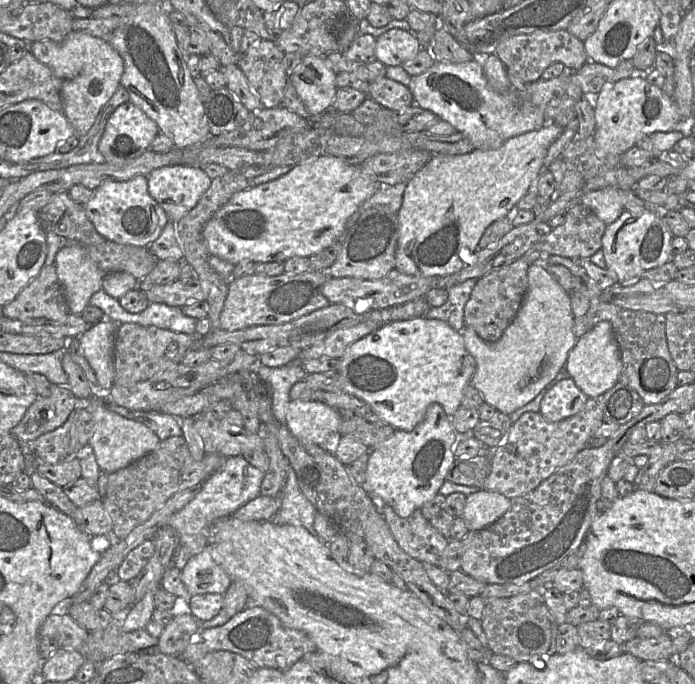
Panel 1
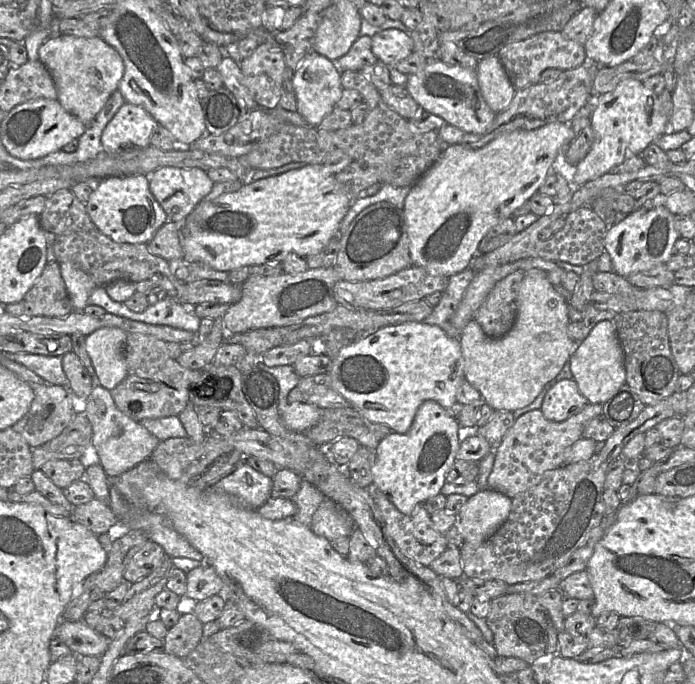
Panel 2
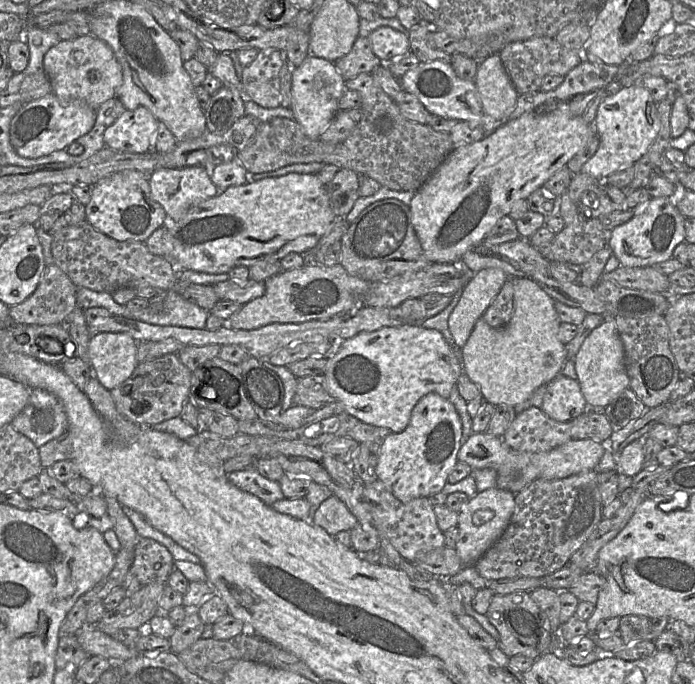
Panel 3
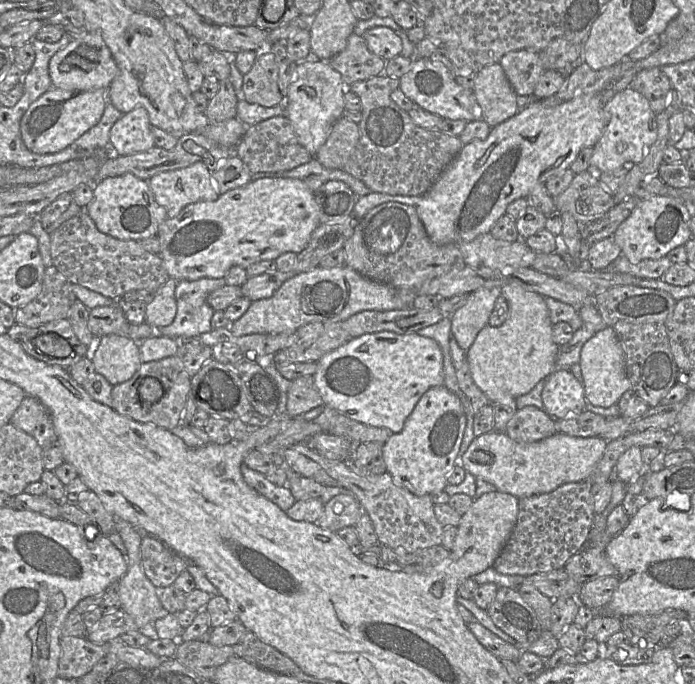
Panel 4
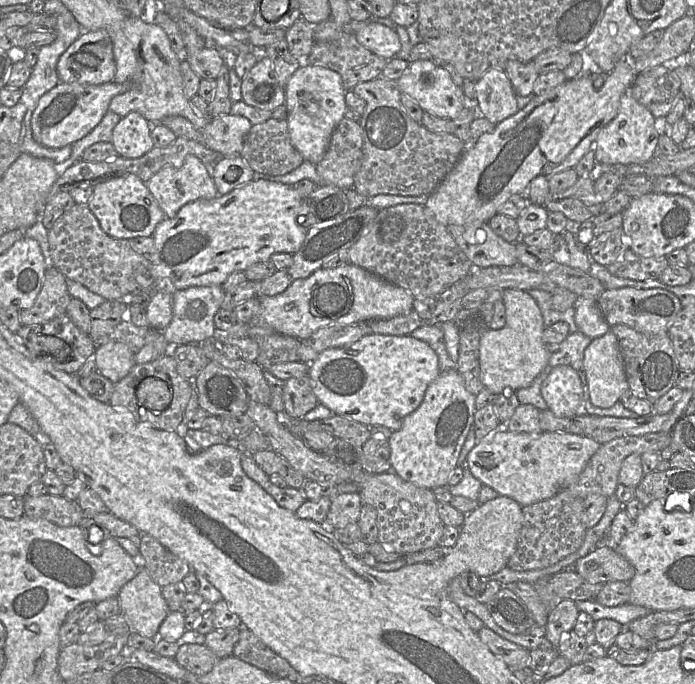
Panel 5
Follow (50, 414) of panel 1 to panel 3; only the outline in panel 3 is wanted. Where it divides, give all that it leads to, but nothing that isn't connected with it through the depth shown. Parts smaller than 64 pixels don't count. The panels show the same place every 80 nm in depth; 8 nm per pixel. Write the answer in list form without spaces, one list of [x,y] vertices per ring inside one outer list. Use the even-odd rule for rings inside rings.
[[[31,389],[29,402],[10,423],[39,448],[68,430],[68,417],[62,401],[53,393]]]

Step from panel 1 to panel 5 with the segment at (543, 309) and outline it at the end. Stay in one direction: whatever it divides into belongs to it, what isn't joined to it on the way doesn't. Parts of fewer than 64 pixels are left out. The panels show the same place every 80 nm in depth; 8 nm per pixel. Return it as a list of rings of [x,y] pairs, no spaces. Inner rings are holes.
[[[504,289],[502,300],[506,324],[498,330],[486,329],[480,338],[480,380],[495,395],[529,387],[548,364],[549,354],[542,335],[545,329],[539,306],[533,297],[520,289]]]

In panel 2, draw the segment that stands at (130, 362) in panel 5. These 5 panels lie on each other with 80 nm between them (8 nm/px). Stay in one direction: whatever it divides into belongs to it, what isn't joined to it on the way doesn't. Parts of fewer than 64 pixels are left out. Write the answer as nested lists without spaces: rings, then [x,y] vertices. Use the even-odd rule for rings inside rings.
[[[103,327],[85,337],[85,348],[99,383],[113,390],[127,376],[124,345],[127,332],[117,327]]]

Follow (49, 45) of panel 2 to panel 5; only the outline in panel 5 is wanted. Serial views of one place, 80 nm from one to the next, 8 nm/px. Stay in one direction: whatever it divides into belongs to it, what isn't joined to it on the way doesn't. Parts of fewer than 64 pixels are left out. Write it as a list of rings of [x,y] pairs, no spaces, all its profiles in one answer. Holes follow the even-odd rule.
[[[105,29],[84,30],[57,62],[62,83],[100,85],[114,80],[113,43]]]

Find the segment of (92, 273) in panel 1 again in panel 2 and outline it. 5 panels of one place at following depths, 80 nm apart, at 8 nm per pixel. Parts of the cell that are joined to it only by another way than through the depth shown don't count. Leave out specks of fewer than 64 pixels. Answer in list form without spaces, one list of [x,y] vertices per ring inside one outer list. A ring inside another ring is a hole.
[[[62,262],[59,265],[73,311],[83,311],[96,284],[87,273],[72,263]]]

